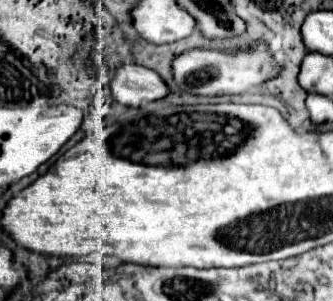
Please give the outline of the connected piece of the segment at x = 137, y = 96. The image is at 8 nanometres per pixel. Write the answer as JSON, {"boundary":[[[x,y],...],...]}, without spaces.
{"boundary":[[[131,63],[115,69],[111,91],[115,101],[129,107],[139,107],[143,101],[157,101],[171,95],[171,89],[155,71]]]}

